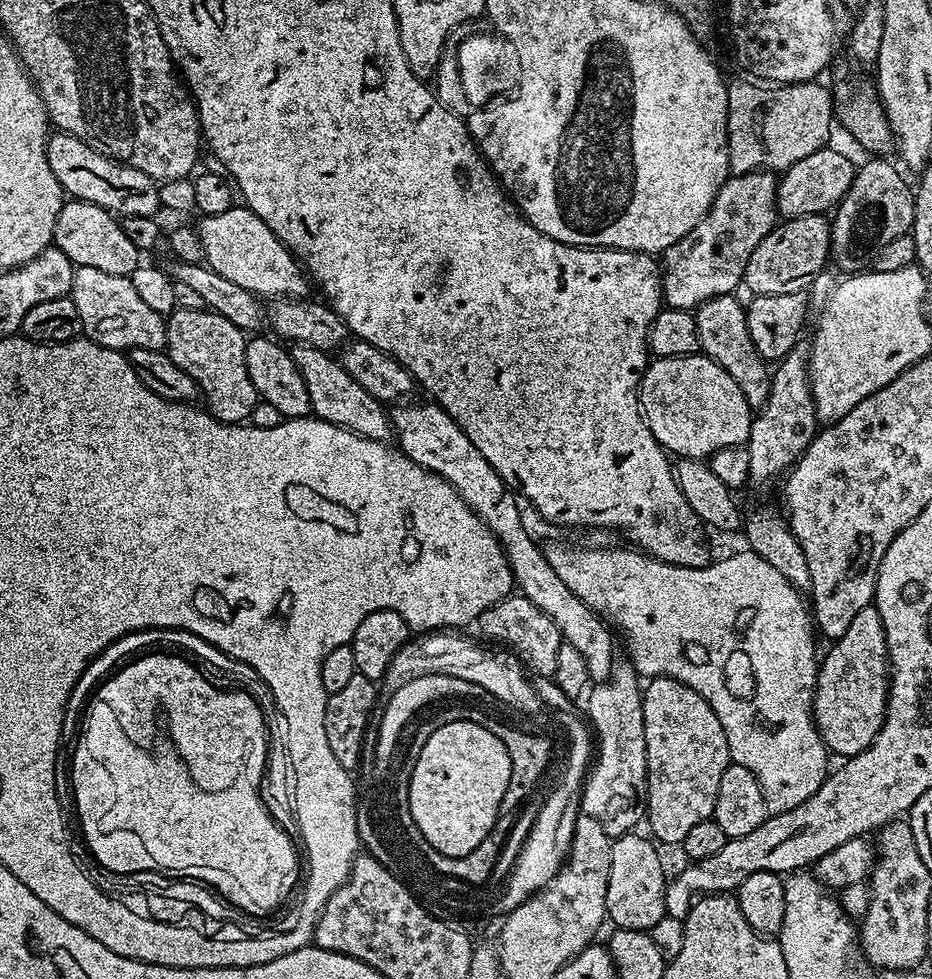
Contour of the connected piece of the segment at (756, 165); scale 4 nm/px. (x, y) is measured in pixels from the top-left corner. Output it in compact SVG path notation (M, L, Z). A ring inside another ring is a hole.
M752 78L744 79L748 80L735 81L733 79L728 86L728 166L735 175L741 176L747 172L755 172L757 170L783 170L789 168L794 166L794 162L806 158L806 154L814 154L814 150L825 147L829 143L828 135L832 132L832 124L834 128L834 96L829 89L827 92L820 85L820 82L807 80L801 84L774 84L771 82L757 82Z

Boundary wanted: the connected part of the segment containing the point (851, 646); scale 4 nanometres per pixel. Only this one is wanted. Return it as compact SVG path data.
M874 606L858 610L852 625L832 645L828 653L823 653L816 673L816 686L812 698L812 718L816 728L824 739L829 753L840 755L840 758L856 756L864 752L876 740L876 735L884 725L884 715L888 709L888 681L890 679L890 661L888 643L882 626L882 618Z

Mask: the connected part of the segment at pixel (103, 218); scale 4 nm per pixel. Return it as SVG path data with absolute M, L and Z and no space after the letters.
M69 199L65 203L64 209L58 214L54 244L55 247L62 249L77 266L94 266L98 270L106 270L119 276L129 275L137 266L135 259L127 260L120 253L123 248L126 248L121 221L105 208L88 204L84 200Z

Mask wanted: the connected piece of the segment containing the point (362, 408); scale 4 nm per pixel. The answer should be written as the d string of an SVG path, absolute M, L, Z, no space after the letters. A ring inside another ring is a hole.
M296 344L291 353L308 387L312 412L321 420L348 428L362 436L371 436L374 440L387 441L393 435L389 409L370 394L366 394L366 390L362 390L362 386L358 386L358 382L354 382L354 378L346 374L346 370L342 370L335 355L305 344Z

